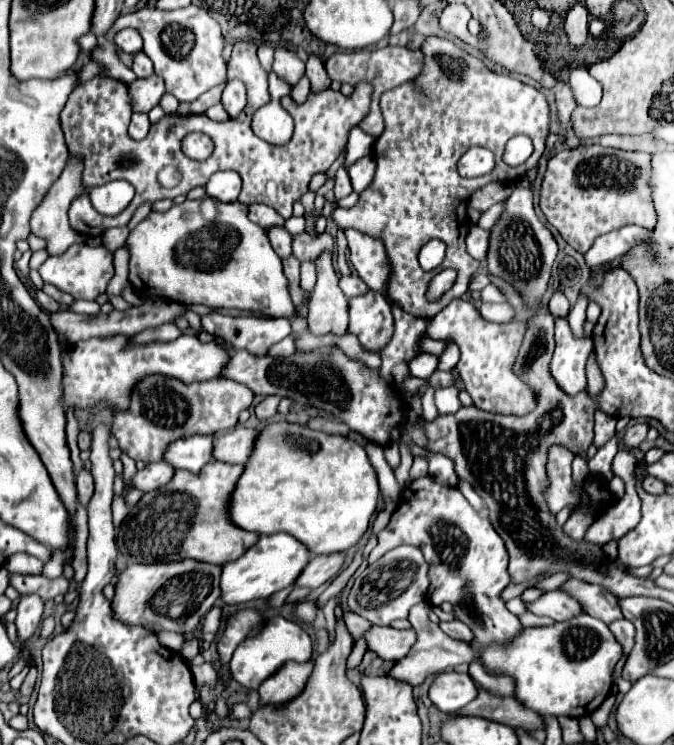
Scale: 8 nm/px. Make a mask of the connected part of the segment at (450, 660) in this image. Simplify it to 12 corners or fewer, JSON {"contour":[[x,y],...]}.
{"contour":[[417,603],[409,621],[417,641],[387,675],[411,687],[471,663],[469,643],[447,637]]}

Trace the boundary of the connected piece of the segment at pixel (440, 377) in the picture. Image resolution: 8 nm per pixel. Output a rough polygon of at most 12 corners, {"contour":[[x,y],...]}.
{"contour":[[435,371],[429,385],[435,389],[451,387],[453,377],[447,371]]}

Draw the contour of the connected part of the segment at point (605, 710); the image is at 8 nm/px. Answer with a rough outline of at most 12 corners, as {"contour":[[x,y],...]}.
{"contour":[[609,695],[601,707],[591,713],[596,728],[607,725],[609,715],[616,704]]}

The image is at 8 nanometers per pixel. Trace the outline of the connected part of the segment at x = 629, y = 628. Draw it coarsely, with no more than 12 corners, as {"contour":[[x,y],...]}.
{"contour":[[627,619],[611,623],[615,639],[629,653],[633,647],[635,627]]}

